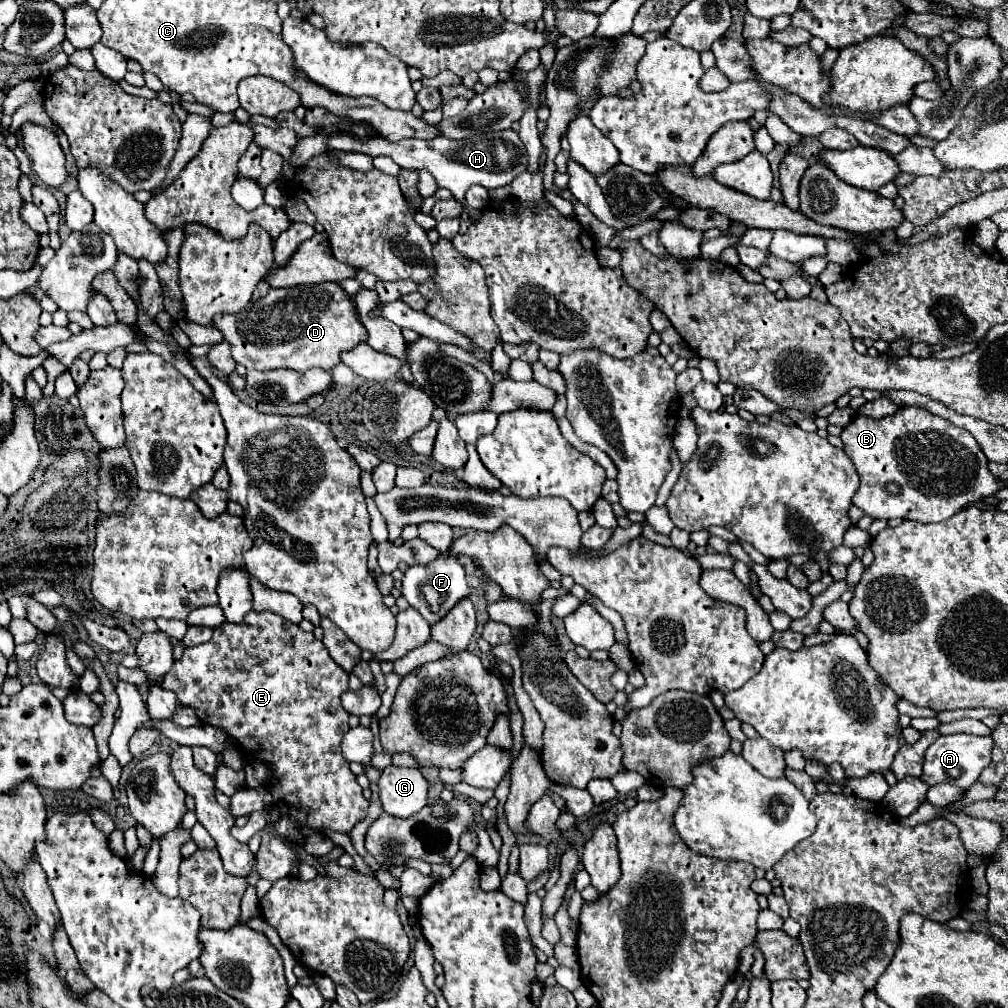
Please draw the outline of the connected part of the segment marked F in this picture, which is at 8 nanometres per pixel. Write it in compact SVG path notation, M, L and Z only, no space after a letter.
M441 553L435 561L429 565L413 565L403 575L403 597L409 601L411 607L415 607L425 621L435 625L447 611L465 595L469 595L469 587L465 581L465 569L457 561L457 557L449 557L449 553Z

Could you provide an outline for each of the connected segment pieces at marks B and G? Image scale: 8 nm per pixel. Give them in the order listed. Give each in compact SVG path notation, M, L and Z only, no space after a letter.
M899 407L893 415L871 419L867 415L857 415L843 429L841 439L845 443L845 453L851 457L861 485L853 495L853 505L863 509L871 519L911 519L919 523L945 521L965 509L971 503L981 503L983 499L995 495L1003 483L989 471L989 461L981 451L975 437L955 427L951 421L929 413L923 407Z
M389 765L383 769L379 779L379 797L383 803L385 813L395 817L411 817L417 811L421 811L427 805L427 793L429 793L429 781L421 773L419 767L395 767Z

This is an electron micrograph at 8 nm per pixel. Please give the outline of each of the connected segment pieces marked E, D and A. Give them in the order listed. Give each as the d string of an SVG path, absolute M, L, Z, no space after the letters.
M251 611L251 613L245 615L245 619L243 619L239 625L237 625L237 623L235 623L235 625L223 623L221 627L217 627L217 629L213 631L211 641L207 641L207 643L203 643L203 645L187 647L187 649L183 651L183 657L181 657L179 661L175 661L175 663L173 663L173 669L163 677L163 683L161 683L163 689L171 689L171 691L177 695L177 699L179 699L181 705L195 707L195 709L197 709L197 715L199 715L199 719L201 719L203 723L213 725L213 727L219 727L219 729L225 729L225 731L241 745L241 751L243 751L243 755L245 755L249 761L263 761L263 763L269 763L269 765L271 765L271 769L273 769L273 779L267 781L267 787L269 787L269 791L273 793L273 805L279 809L281 819L279 819L277 825L269 825L269 829L275 831L275 833L263 833L261 849L259 849L257 855L255 855L257 873L259 873L263 879L271 881L271 883L273 883L273 881L279 881L279 879L283 879L283 877L287 877L287 875L291 873L293 863L299 859L297 853L283 841L283 837L289 837L289 839L293 839L293 841L301 841L299 827L303 827L303 825L309 825L309 827L313 827L313 829L317 829L317 831L321 831L323 827L331 827L331 829L335 829L335 831L349 833L351 827L367 815L369 801L363 797L361 787L359 787L359 783L357 783L357 777L351 773L349 763L343 759L341 747L339 747L339 745L341 745L341 739L343 739L343 735L345 735L345 731L349 729L349 723L347 723L349 713L343 709L341 699L339 699L341 693L347 689L347 681L349 681L349 675L343 673L343 669L339 669L339 665L335 665L335 661L331 659L331 655L329 655L329 651L327 651L327 647L323 645L321 639L317 639L311 632L303 631L297 624L283 621L283 617L275 615L275 613L271 611L263 611L263 613Z
M317 283L307 287L269 289L257 303L249 303L241 313L215 317L215 327L233 347L233 359L245 369L293 369L307 371L319 367L331 371L339 365L339 353L353 349L367 337L359 309L339 283Z
M953 733L953 735L941 735L925 753L925 763L923 763L923 775L921 779L927 785L935 783L951 783L961 789L971 787L981 771L991 765L991 749L993 749L993 737L979 737L971 733Z

